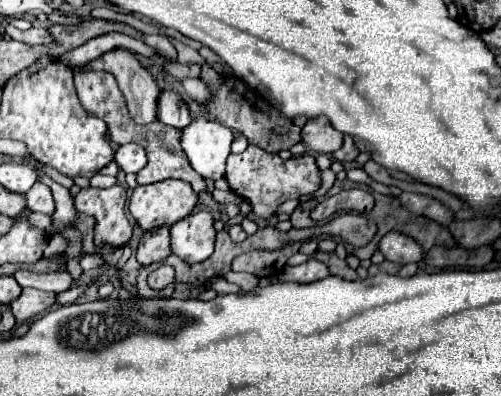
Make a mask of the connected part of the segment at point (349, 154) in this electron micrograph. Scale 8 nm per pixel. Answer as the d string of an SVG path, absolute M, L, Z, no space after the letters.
M345 136L345 138L343 138L343 146L341 146L339 150L335 150L335 152L331 154L331 158L333 158L333 160L339 160L339 162L343 162L343 164L351 164L357 154L359 154L359 152L355 152L353 138L351 138L351 136Z

